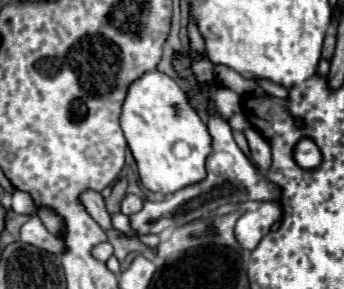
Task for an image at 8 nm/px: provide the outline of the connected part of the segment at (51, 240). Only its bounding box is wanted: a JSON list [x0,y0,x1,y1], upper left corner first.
[20,214,63,254]

